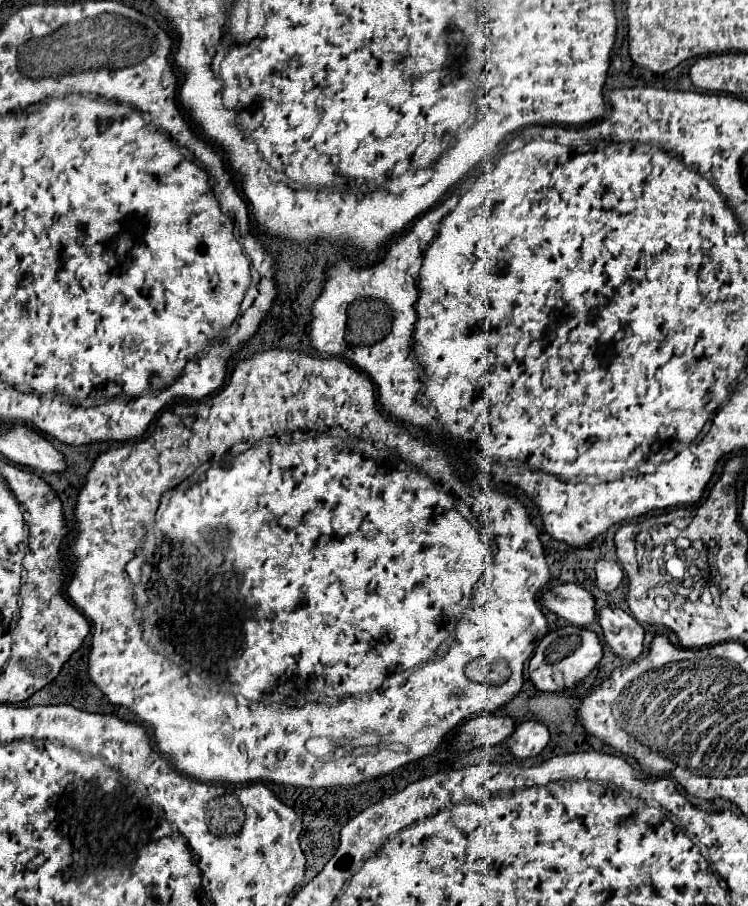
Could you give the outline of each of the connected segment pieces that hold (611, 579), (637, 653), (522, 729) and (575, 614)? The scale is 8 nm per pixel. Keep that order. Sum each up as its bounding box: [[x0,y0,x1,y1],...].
[[596,560,624,592],[598,608,644,660],[506,720,550,758],[540,586,596,626]]

